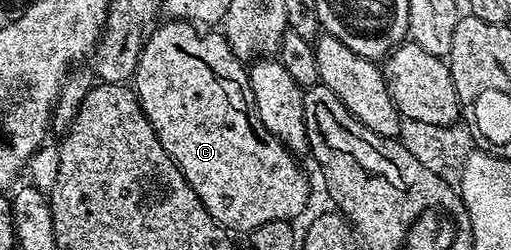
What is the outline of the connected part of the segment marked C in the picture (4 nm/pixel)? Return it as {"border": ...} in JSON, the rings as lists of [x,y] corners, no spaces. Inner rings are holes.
{"border":[[[173,19],[171,21],[164,21],[164,24],[162,23],[145,38],[144,47],[140,50],[140,60],[136,66],[136,74],[134,76],[136,100],[146,113],[146,117],[152,122],[158,141],[162,141],[162,149],[166,149],[166,153],[170,153],[170,157],[178,165],[180,172],[186,177],[190,189],[194,189],[194,193],[198,193],[202,205],[206,205],[210,217],[214,217],[214,221],[218,221],[220,226],[229,232],[241,231],[241,233],[247,233],[253,231],[258,225],[266,225],[266,221],[282,221],[283,219],[296,221],[296,218],[303,213],[304,206],[308,203],[308,179],[304,176],[303,169],[296,164],[299,163],[297,156],[289,151],[287,145],[277,135],[257,126],[254,122],[256,111],[242,109],[242,107],[256,107],[254,103],[234,103],[234,117],[224,117],[224,103],[228,103],[226,97],[224,97],[224,79],[242,79],[242,72],[246,70],[245,64],[236,57],[224,35],[219,30],[201,29],[197,24],[189,23],[182,19]]]}

